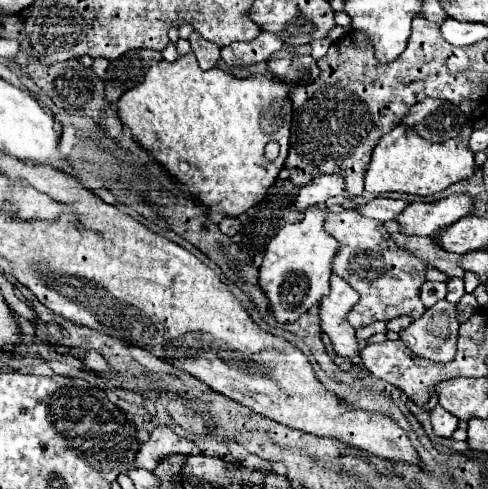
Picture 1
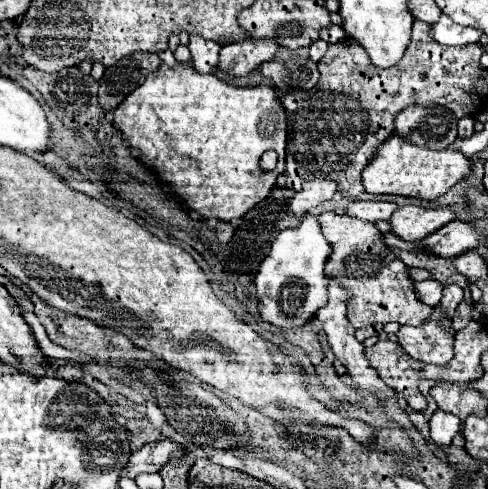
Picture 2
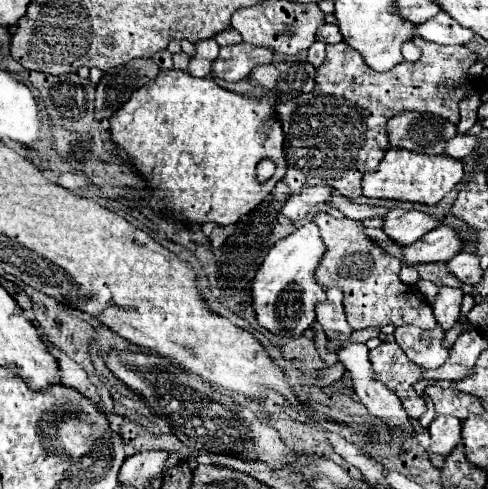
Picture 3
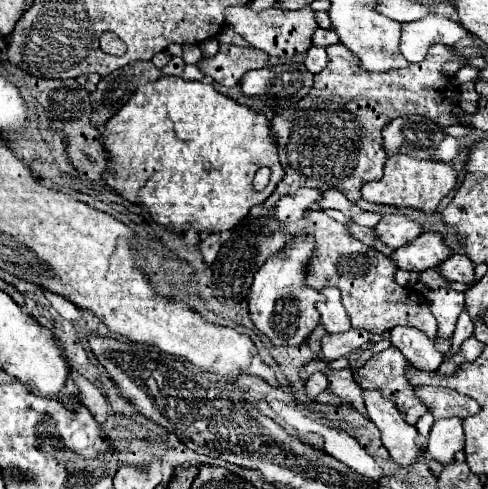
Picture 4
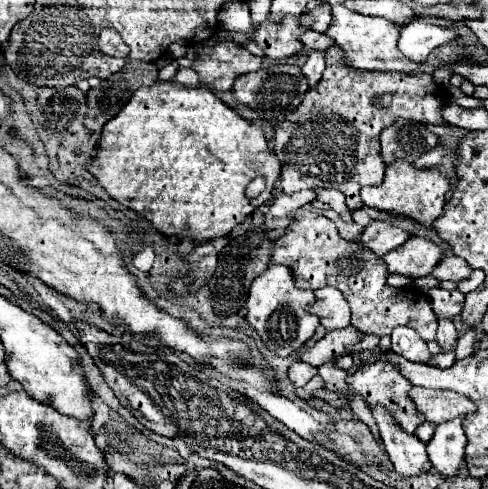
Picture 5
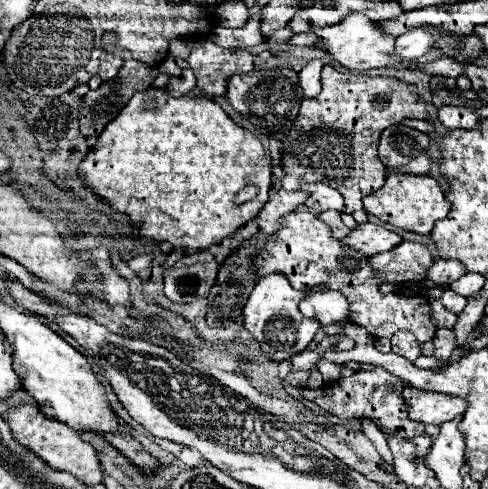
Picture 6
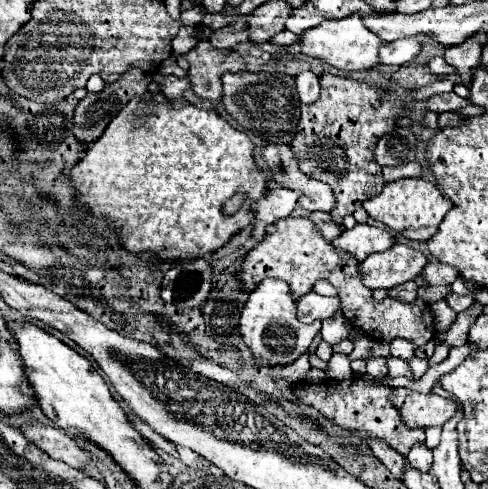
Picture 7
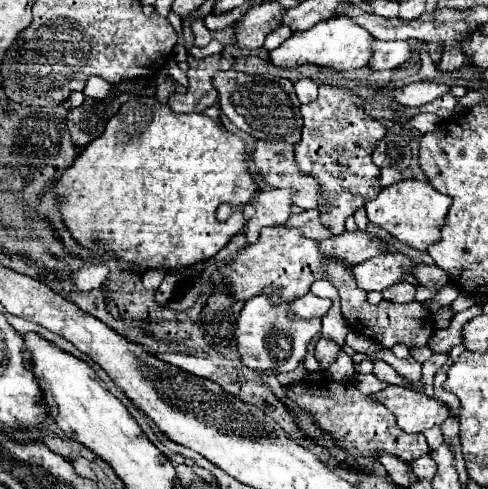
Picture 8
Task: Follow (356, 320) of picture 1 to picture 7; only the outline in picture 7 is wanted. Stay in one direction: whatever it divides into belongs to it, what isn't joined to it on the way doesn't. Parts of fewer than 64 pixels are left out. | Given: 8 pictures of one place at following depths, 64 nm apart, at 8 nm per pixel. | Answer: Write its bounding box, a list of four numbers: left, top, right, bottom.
[238,216,436,346]

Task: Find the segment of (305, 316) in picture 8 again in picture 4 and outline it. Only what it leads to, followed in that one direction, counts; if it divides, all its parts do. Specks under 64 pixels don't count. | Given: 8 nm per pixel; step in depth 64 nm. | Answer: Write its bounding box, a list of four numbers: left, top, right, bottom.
[316,288,350,334]

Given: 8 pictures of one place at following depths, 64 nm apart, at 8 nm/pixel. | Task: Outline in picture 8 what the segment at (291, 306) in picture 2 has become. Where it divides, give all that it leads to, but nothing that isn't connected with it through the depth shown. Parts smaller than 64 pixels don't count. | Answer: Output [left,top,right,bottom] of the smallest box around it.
[236,294,322,374]

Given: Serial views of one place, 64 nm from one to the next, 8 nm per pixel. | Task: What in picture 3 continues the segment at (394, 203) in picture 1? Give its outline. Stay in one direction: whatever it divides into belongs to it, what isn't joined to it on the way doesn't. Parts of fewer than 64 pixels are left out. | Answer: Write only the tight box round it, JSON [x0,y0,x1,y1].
[326,194,388,220]

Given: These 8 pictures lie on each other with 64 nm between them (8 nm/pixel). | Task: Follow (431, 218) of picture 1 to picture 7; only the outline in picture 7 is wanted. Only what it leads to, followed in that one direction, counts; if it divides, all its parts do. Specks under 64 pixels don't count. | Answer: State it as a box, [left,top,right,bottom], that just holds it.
[332,224,394,262]

